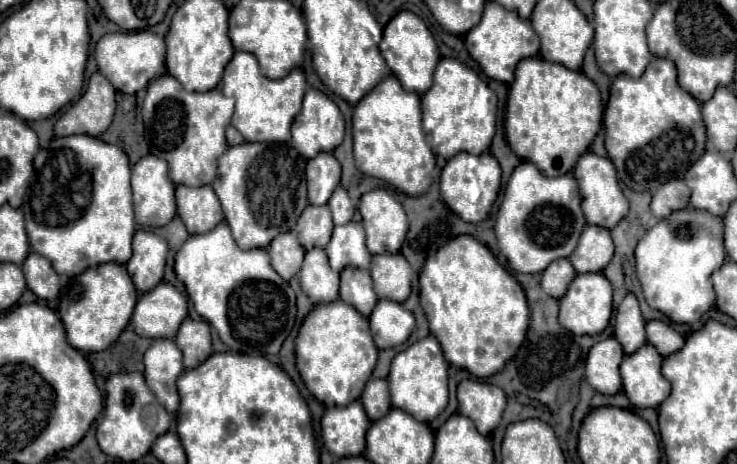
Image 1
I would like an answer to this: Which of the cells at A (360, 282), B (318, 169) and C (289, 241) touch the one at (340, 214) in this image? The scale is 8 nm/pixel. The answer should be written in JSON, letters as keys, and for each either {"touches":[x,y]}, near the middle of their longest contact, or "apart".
{"A":"apart","B":{"touches":[331,193]},"C":"apart"}

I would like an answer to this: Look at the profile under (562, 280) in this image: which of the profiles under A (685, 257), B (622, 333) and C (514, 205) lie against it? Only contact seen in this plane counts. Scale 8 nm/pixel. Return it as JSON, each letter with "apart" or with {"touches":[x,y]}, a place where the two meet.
{"A":"apart","B":"apart","C":{"touches":[553,261]}}

